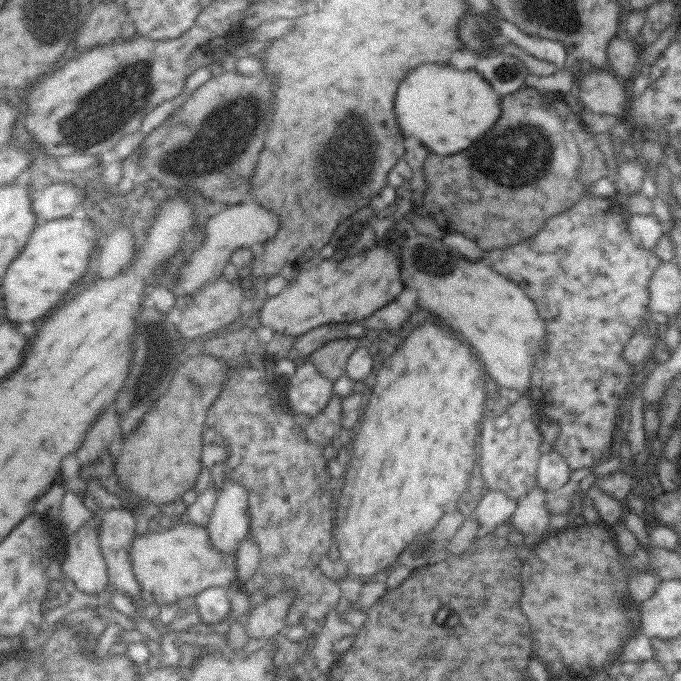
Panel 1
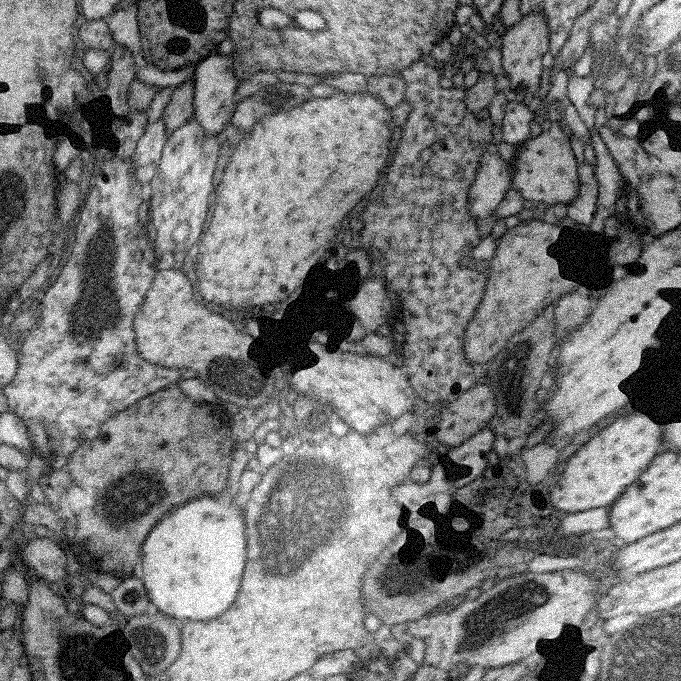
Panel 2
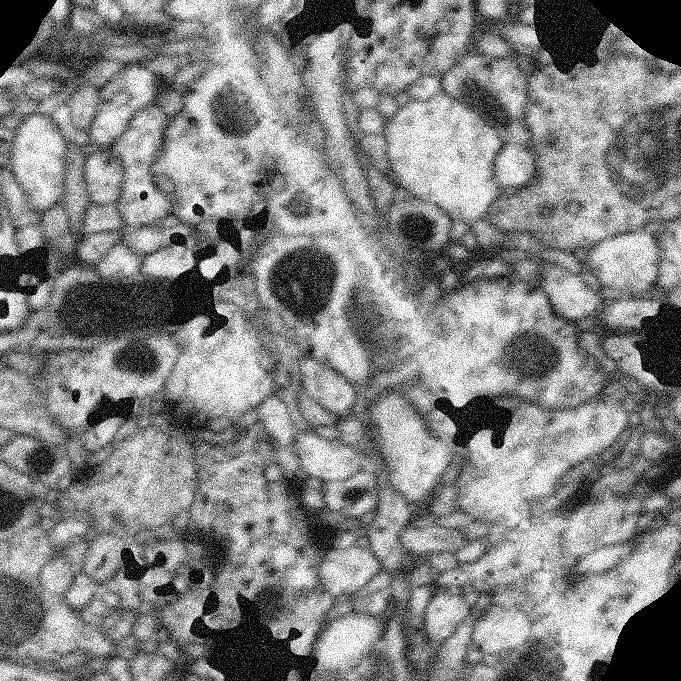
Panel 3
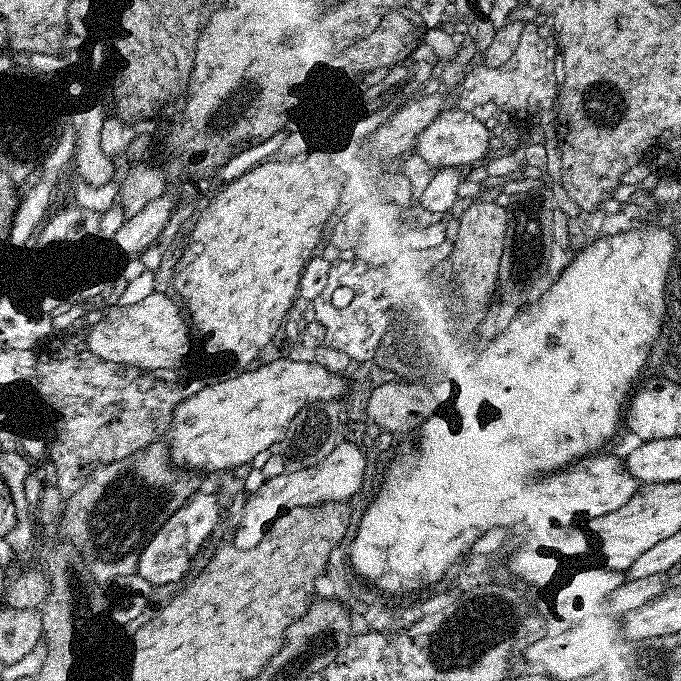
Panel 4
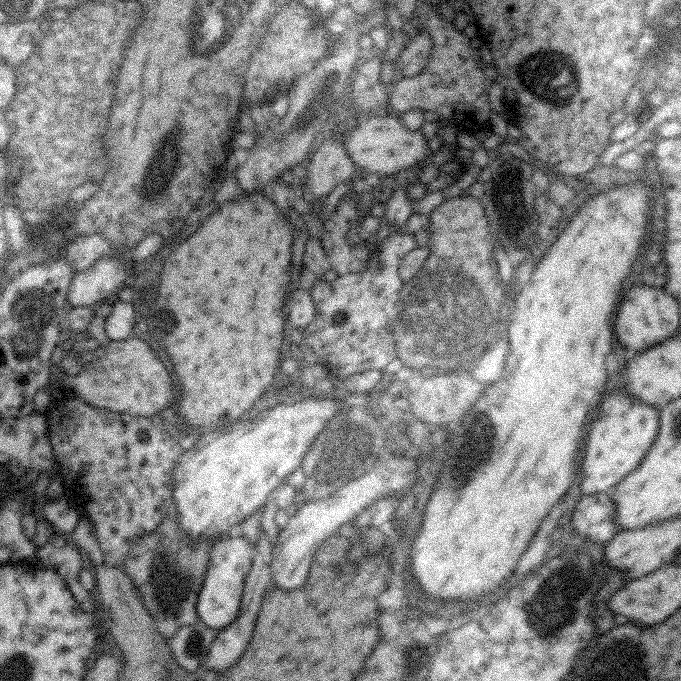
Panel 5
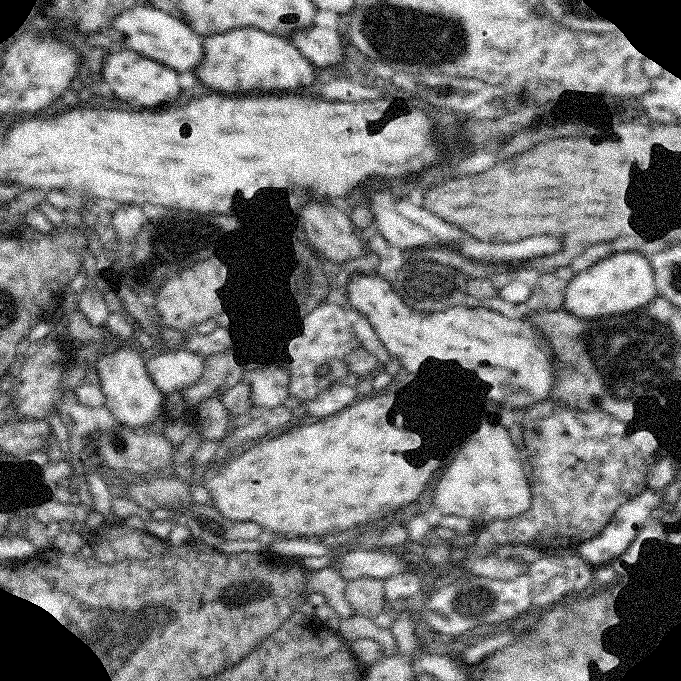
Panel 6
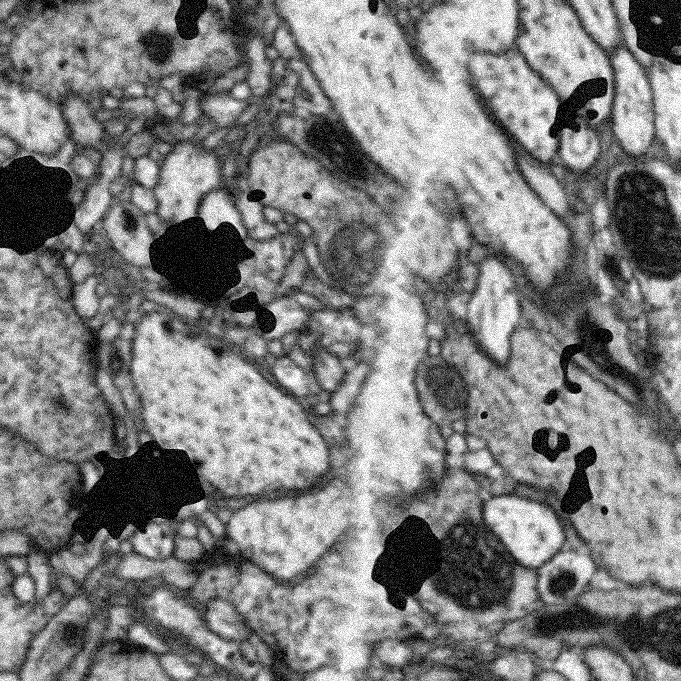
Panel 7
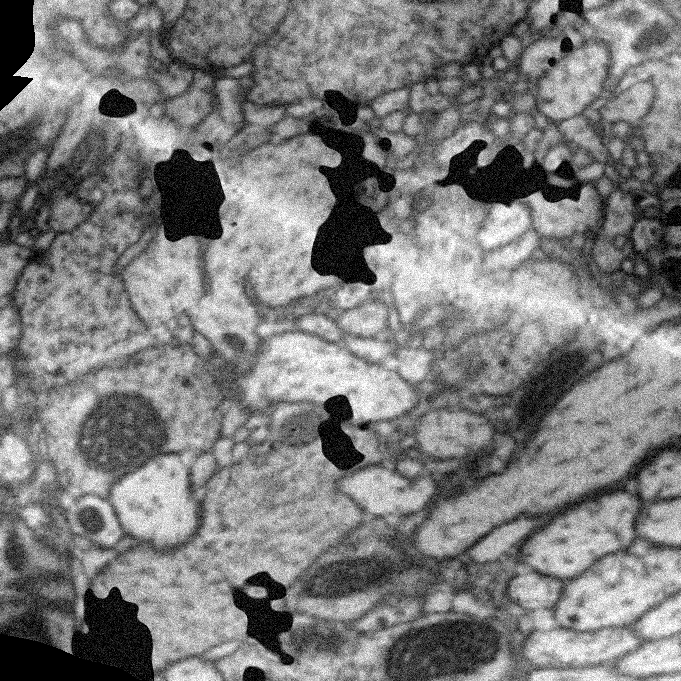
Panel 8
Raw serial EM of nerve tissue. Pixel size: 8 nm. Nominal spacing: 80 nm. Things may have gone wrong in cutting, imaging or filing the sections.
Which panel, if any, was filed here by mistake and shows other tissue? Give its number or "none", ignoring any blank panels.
3

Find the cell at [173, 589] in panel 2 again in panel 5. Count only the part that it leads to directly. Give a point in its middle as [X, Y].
[219, 605]

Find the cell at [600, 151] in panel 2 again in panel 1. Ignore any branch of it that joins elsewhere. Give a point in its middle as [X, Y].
[83, 568]

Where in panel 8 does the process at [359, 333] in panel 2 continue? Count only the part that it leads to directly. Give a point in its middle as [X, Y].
[368, 321]

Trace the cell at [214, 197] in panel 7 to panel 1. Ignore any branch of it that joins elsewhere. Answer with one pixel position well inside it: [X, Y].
[230, 520]

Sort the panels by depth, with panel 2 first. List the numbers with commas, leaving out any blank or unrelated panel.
2, 1, 8, 7, 6, 4, 5

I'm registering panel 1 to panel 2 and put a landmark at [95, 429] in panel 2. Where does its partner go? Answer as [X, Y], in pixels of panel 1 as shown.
[552, 227]

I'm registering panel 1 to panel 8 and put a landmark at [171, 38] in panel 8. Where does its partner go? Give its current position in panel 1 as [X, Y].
[619, 533]

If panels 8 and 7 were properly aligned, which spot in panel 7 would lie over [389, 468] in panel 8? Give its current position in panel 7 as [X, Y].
[471, 292]

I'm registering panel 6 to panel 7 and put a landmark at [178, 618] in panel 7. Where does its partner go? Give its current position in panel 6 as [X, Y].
[480, 604]

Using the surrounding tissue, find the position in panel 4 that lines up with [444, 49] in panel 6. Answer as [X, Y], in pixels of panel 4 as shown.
[447, 640]

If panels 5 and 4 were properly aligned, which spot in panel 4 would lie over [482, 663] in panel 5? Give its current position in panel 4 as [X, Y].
[377, 676]

